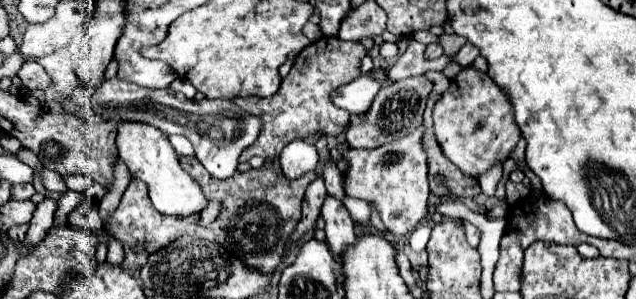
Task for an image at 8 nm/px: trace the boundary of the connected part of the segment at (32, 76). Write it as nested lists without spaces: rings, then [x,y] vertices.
[[[26,61],[16,75],[18,75],[18,79],[26,85],[26,89],[42,89],[42,91],[44,91],[44,89],[48,89],[48,87],[52,85],[50,75],[48,75],[46,69],[44,69],[40,63],[36,63],[36,61]]]

